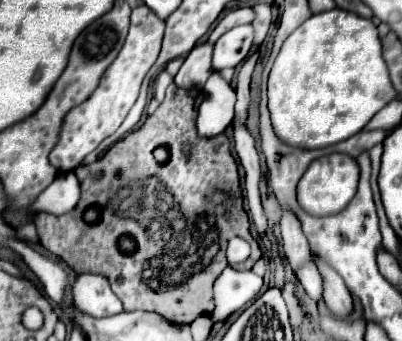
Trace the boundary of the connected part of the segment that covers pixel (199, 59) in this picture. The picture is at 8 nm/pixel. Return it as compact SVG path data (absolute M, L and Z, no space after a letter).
M210 43L196 45L188 53L178 75L174 77L174 83L182 89L190 89L194 85L204 85L206 79L210 77L210 71L212 71L210 59L212 59L212 45Z

